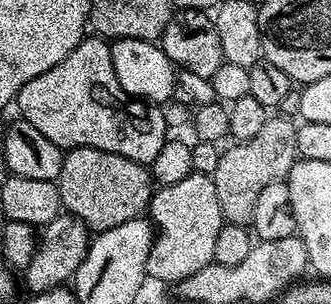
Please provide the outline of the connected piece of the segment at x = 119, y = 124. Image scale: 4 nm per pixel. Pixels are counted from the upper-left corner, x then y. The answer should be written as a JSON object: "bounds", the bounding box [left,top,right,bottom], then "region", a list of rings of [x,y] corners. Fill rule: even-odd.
{"bounds":[17,35,169,166],"region":[[[98,35],[84,36],[57,67],[49,67],[49,71],[37,75],[37,79],[29,79],[17,98],[18,116],[33,123],[58,149],[97,147],[150,166],[151,161],[157,159],[157,151],[169,140],[167,121],[159,110],[162,108],[147,107],[140,117],[134,117],[127,104],[128,98],[113,71],[111,46]]]}

